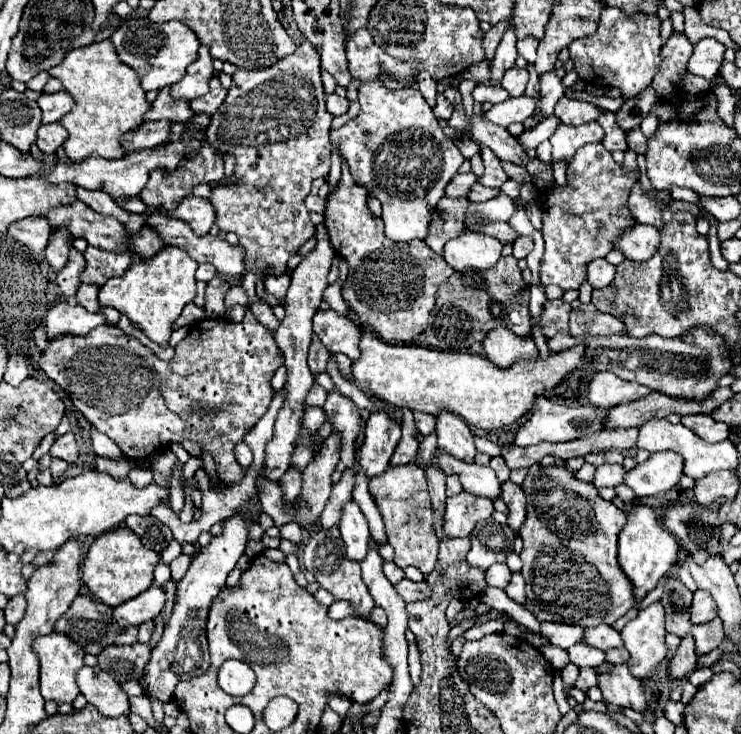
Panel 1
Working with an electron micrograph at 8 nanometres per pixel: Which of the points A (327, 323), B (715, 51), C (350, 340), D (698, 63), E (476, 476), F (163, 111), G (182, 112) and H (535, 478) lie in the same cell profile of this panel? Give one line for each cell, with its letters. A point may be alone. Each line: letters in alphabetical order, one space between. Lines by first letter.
A C
B D
E
F G
H

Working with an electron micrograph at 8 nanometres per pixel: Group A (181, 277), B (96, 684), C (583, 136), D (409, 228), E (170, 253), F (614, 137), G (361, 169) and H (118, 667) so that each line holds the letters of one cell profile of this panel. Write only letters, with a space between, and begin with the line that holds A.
A E
B
C
D G
F
H

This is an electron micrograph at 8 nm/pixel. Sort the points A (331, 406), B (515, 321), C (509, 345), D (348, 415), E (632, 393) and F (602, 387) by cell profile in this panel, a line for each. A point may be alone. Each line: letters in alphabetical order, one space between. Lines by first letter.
A D
B
C
E F

